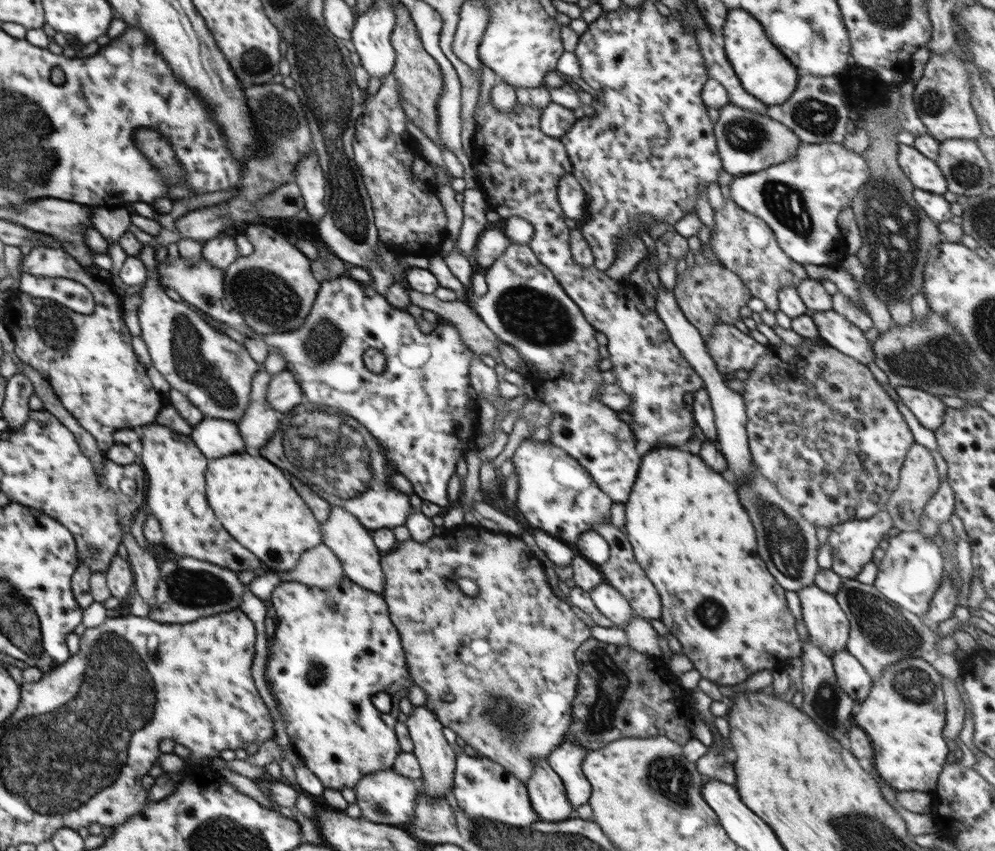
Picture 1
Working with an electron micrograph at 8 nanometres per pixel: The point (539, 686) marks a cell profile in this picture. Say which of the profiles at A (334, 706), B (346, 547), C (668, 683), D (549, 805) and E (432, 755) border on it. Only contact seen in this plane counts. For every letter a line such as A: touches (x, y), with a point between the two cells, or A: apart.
A: touches (399, 638)
B: touches (384, 575)
C: touches (576, 687)
D: touches (532, 766)
E: touches (435, 715)

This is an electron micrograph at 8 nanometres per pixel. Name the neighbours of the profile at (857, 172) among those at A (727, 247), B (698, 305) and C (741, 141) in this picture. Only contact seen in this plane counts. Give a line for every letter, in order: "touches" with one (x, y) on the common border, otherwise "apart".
A: touches (770, 228)
B: apart
C: touches (771, 165)

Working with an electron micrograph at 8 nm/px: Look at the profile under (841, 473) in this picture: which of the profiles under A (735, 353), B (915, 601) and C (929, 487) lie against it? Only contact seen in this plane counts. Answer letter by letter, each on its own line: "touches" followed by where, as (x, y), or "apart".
A: touches (757, 359)
B: apart
C: touches (898, 476)

